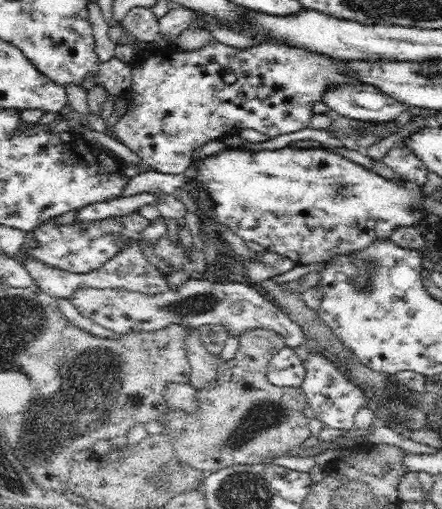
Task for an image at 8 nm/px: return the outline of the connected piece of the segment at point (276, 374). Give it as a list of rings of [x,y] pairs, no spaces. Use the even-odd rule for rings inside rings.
[[[293,349],[281,350],[267,366],[266,375],[271,385],[301,387],[306,378],[303,362]]]

